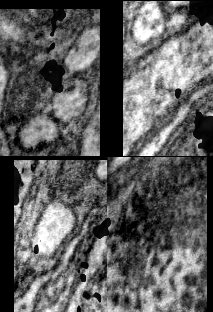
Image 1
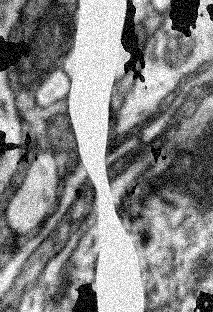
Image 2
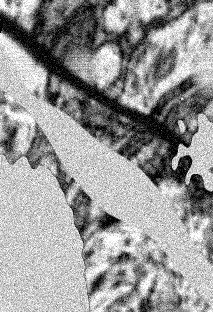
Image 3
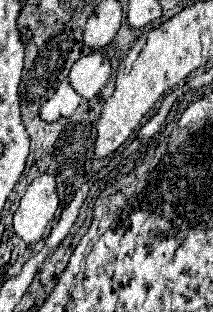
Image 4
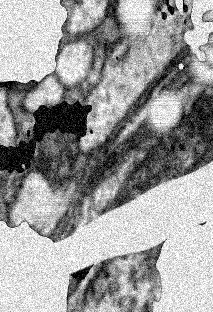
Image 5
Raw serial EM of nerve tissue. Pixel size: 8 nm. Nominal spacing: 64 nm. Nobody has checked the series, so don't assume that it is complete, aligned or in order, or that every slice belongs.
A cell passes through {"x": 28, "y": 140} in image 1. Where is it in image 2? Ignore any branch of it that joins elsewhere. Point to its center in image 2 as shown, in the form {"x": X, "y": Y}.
{"x": 58, "y": 85}

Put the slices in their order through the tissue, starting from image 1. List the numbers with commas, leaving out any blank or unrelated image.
1, 5, 4, 3, 2

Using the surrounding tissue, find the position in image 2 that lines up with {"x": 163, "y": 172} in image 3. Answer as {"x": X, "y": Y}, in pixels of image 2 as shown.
{"x": 147, "y": 202}

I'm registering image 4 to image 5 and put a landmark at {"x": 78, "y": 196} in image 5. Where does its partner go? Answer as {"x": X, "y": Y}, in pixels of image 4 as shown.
{"x": 85, "y": 211}

